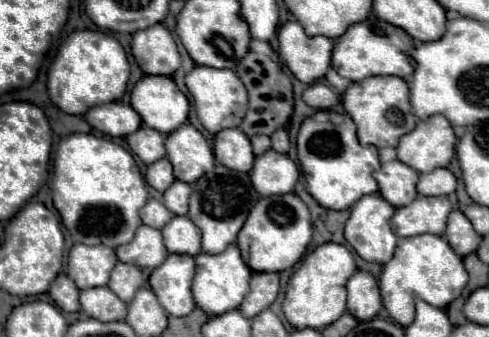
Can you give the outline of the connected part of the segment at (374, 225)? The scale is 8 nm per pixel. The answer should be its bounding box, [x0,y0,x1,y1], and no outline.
[346,194,396,264]

